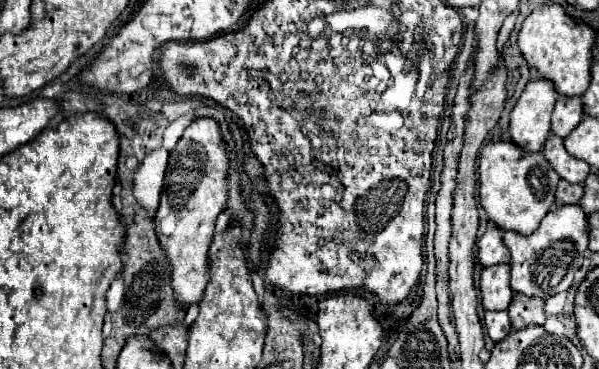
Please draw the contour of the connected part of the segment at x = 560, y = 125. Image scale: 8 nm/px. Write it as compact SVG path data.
M561 96L551 116L551 132L559 138L571 134L583 118L583 104L577 96Z

